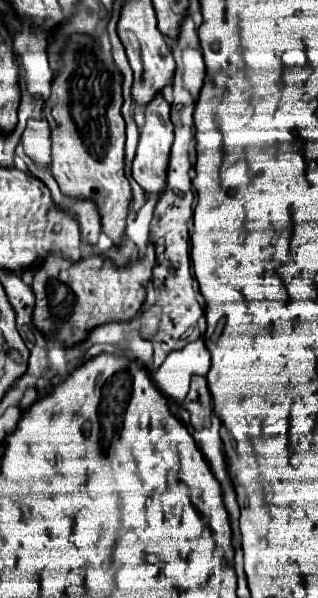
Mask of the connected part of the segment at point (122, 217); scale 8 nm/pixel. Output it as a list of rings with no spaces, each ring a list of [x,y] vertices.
[[[76,34],[62,56],[64,68],[52,82],[52,94],[46,102],[46,118],[52,128],[52,176],[58,182],[64,196],[92,200],[98,208],[102,220],[102,232],[114,242],[114,246],[122,244],[128,204],[132,200],[132,188],[124,174],[124,118],[120,114],[122,106],[122,76],[114,62],[104,58],[104,52],[98,50],[98,42],[90,40],[90,36]]]

